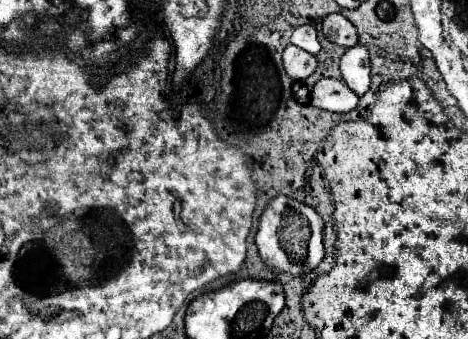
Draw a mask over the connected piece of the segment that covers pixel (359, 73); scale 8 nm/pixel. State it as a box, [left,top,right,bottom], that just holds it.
[340,44,370,96]

